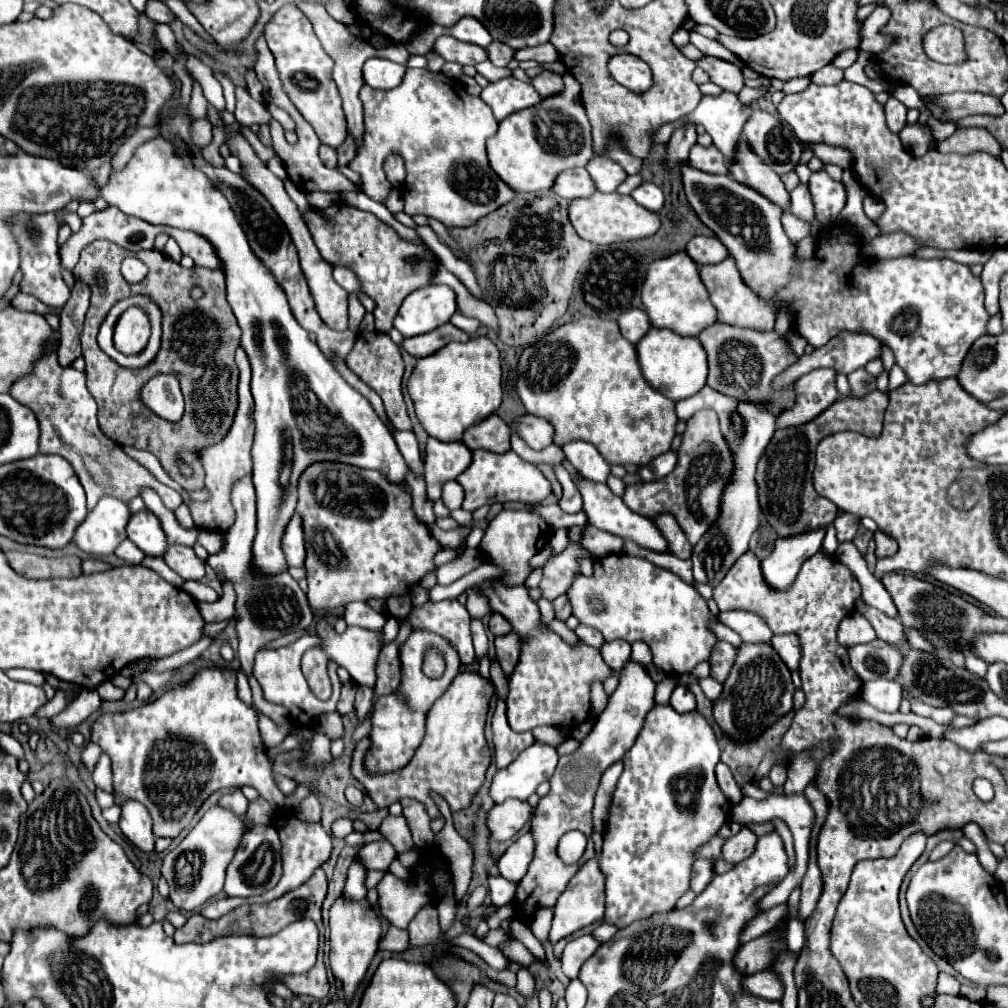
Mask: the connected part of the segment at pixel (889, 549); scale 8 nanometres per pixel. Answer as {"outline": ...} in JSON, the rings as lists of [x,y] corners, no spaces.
{"outline":[[[875,531],[875,543],[877,543],[877,549],[875,549],[877,559],[891,557],[891,555],[895,555],[895,551],[897,551],[897,543],[895,543],[895,539],[887,537],[887,535],[881,533],[881,531]]]}

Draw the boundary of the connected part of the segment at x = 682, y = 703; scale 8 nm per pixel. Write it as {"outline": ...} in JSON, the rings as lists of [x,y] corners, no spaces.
{"outline":[[[677,685],[675,691],[671,693],[671,707],[675,711],[679,711],[679,713],[693,711],[695,709],[695,697],[693,697],[693,693],[687,687]]]}

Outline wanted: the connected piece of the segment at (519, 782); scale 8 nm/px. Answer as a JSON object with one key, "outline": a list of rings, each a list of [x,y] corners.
{"outline":[[[535,741],[509,767],[499,769],[491,781],[489,795],[495,803],[505,799],[527,801],[539,783],[547,781],[557,767],[557,751],[551,745]]]}

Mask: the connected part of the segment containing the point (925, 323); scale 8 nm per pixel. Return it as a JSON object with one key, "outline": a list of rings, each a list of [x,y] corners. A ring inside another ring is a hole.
{"outline":[[[681,167],[681,173],[685,195],[691,207],[695,209],[697,217],[721,239],[721,243],[725,243],[729,255],[737,261],[737,267],[743,273],[747,285],[759,291],[761,297],[779,299],[779,303],[783,303],[785,299],[791,301],[795,309],[795,329],[815,349],[823,347],[841,331],[869,333],[893,349],[897,365],[905,369],[911,383],[927,383],[931,379],[955,377],[973,341],[985,335],[985,325],[989,321],[989,315],[983,307],[985,293],[981,287],[981,279],[975,277],[967,265],[961,265],[947,257],[913,259],[909,255],[873,261],[873,265],[869,265],[859,257],[859,239],[855,239],[841,227],[833,227],[831,233],[819,241],[813,259],[805,263],[795,263],[795,245],[787,239],[781,227],[781,207],[773,205],[757,191],[737,183],[729,175],[707,175],[691,167]]]}

